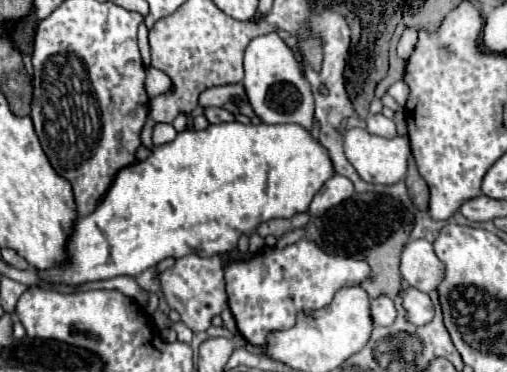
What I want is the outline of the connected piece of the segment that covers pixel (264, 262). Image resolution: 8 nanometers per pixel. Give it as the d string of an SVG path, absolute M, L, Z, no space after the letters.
M301 238L285 248L263 248L249 260L229 260L223 272L229 308L241 336L253 346L265 346L269 332L293 326L299 310L325 308L339 288L367 280L371 268L365 260L327 254L317 242Z

